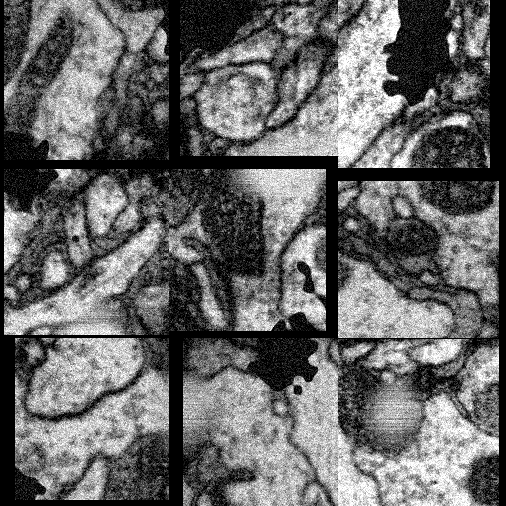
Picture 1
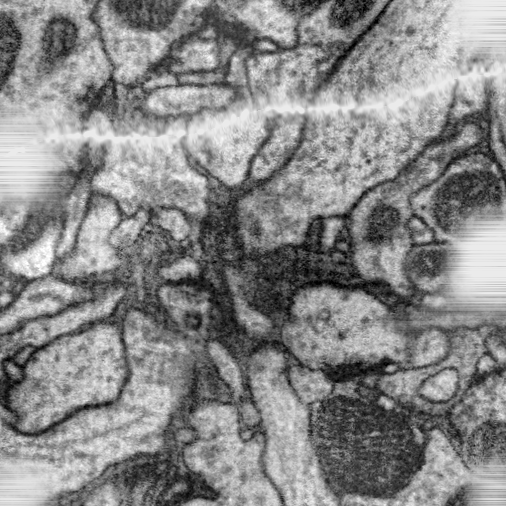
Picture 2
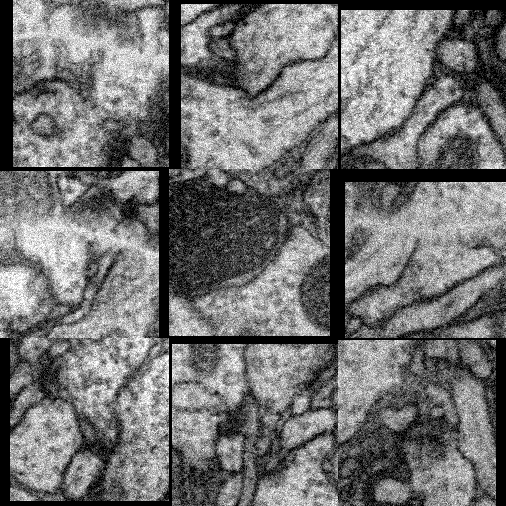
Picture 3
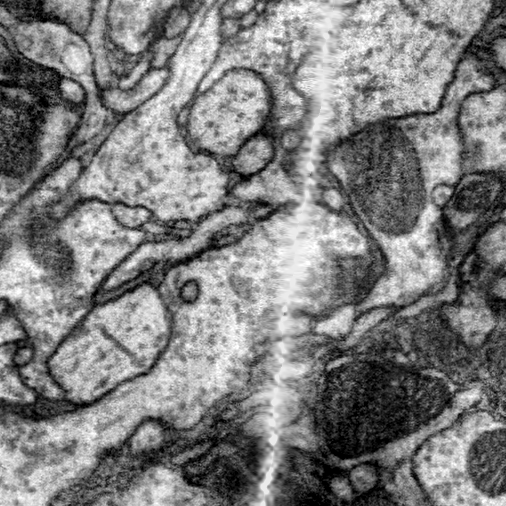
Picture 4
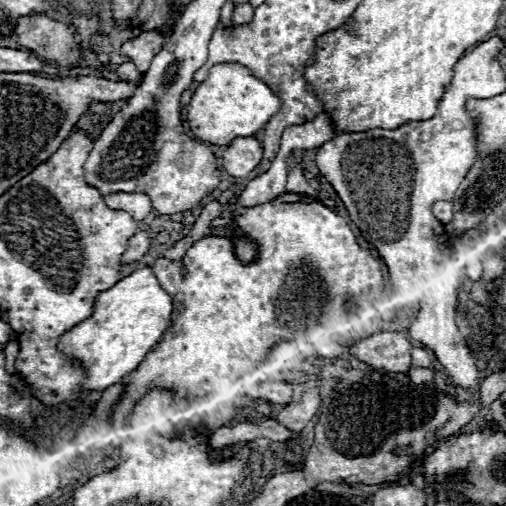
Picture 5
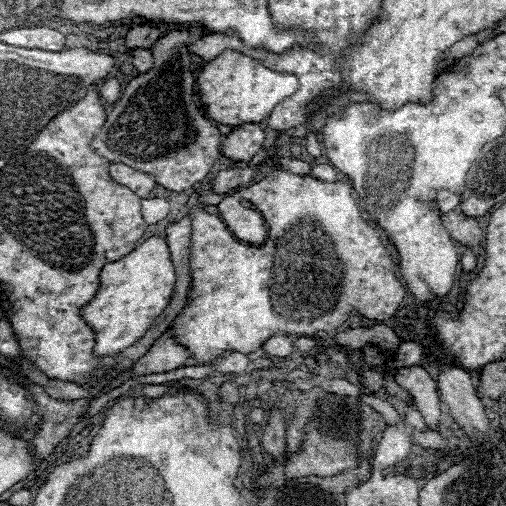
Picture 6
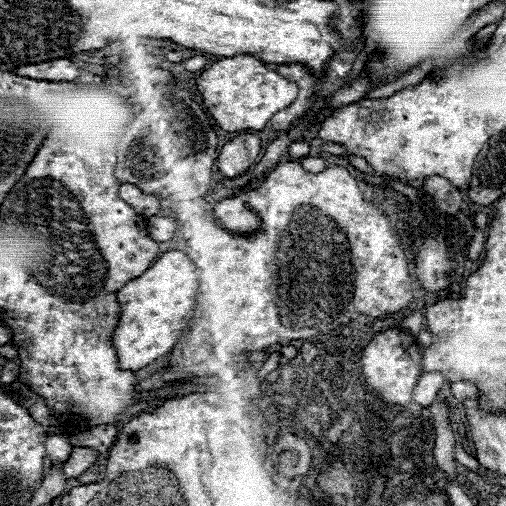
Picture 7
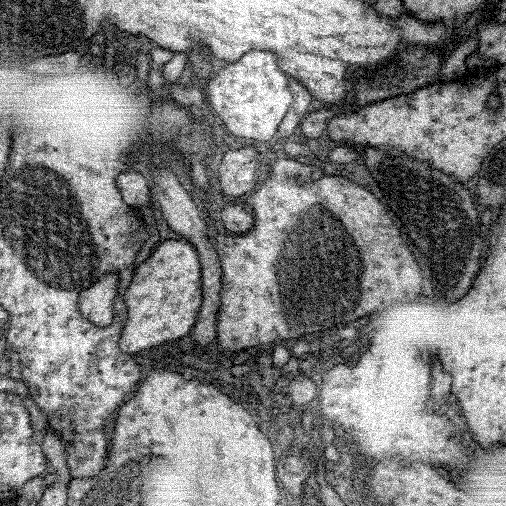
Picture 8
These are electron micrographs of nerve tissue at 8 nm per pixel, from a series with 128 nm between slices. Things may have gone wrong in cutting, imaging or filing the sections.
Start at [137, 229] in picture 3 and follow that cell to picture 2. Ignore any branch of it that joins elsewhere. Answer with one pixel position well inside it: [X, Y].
[434, 302]

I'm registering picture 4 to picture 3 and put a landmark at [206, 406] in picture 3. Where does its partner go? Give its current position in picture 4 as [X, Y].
[59, 56]

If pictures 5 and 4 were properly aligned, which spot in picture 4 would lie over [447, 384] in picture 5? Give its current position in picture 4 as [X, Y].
[442, 379]

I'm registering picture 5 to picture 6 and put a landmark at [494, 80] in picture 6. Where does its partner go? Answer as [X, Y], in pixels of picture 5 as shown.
[489, 88]

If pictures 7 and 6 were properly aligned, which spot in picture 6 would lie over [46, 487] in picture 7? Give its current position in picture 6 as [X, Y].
[29, 459]

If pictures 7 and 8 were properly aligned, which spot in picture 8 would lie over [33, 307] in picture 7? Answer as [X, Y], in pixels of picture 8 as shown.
[30, 300]

